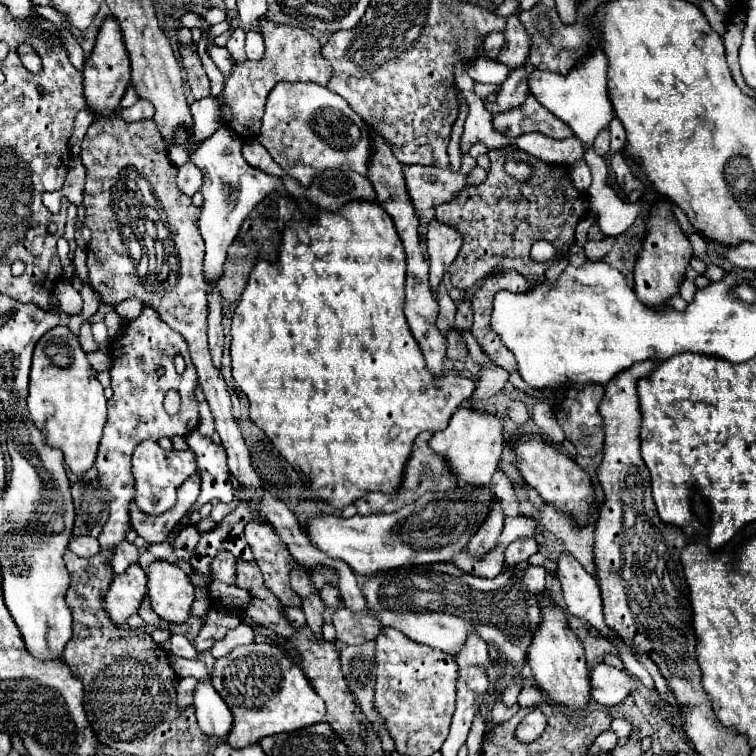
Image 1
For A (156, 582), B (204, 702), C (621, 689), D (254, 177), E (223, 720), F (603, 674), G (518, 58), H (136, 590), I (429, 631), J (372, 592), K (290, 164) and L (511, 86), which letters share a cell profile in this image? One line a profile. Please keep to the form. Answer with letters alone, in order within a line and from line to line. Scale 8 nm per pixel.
A
B E
C F
D
G
H
I J
K
L

